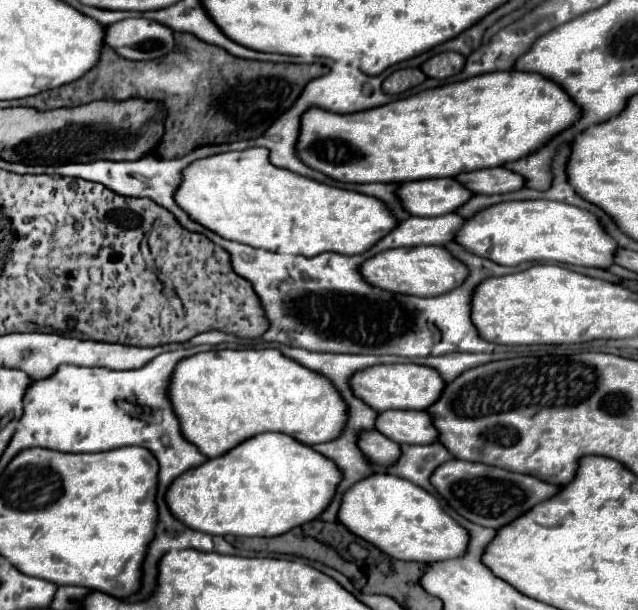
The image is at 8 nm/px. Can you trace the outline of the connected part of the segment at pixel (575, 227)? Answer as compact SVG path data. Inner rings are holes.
M511 200L493 204L467 218L455 232L453 240L475 256L489 258L503 266L547 260L575 266L609 268L617 250L617 242L611 240L591 212L551 200Z

